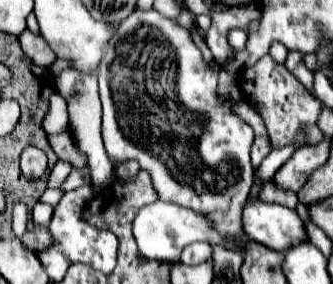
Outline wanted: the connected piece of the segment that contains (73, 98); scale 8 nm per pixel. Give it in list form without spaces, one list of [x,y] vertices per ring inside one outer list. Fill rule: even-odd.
[[[67,68],[57,78],[57,89],[68,103],[69,121],[71,121],[71,131],[73,131],[75,143],[89,157],[93,185],[107,185],[113,181],[113,163],[111,163],[111,159],[103,147],[101,135],[102,107],[97,77],[97,73],[83,75],[74,69]]]

